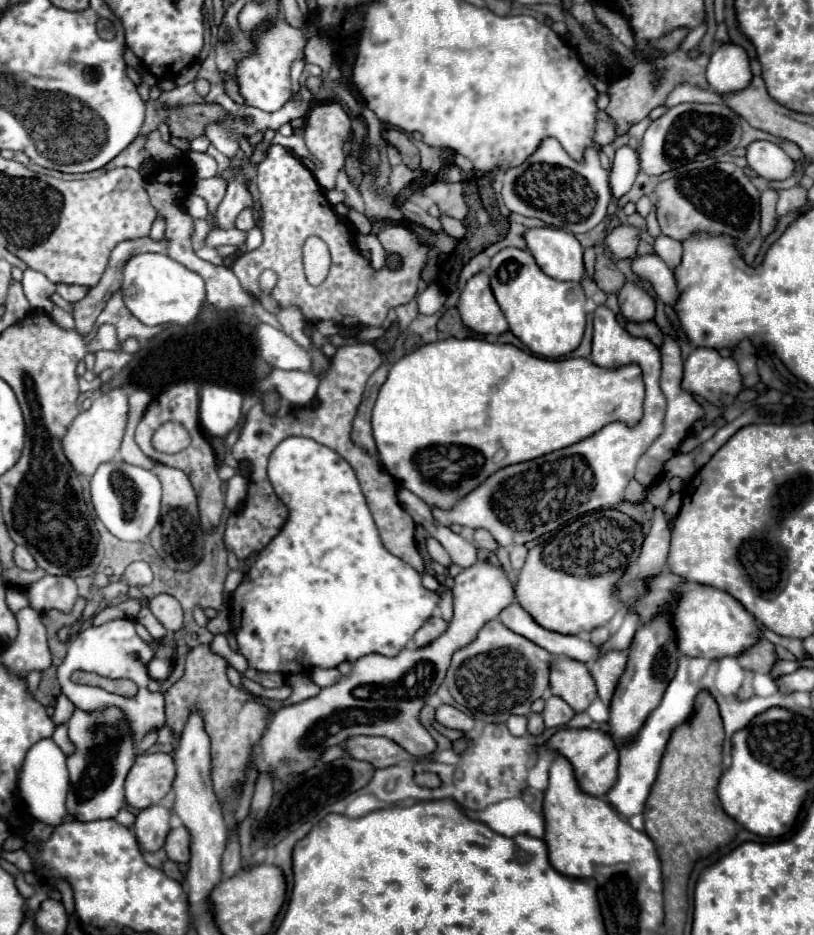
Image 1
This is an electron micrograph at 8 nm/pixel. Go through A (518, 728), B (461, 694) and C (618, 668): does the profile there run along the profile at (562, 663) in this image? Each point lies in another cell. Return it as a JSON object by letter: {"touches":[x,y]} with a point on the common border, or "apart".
{"A":"apart","B":{"touches":[549,673]},"C":{"touches":[593,679]}}

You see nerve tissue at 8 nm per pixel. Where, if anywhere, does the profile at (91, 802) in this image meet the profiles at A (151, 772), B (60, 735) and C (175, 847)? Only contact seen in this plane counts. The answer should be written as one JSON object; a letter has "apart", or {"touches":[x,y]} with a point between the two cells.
{"A":{"touches":[125,779]},"B":{"touches":[69,740]},"C":"apart"}

